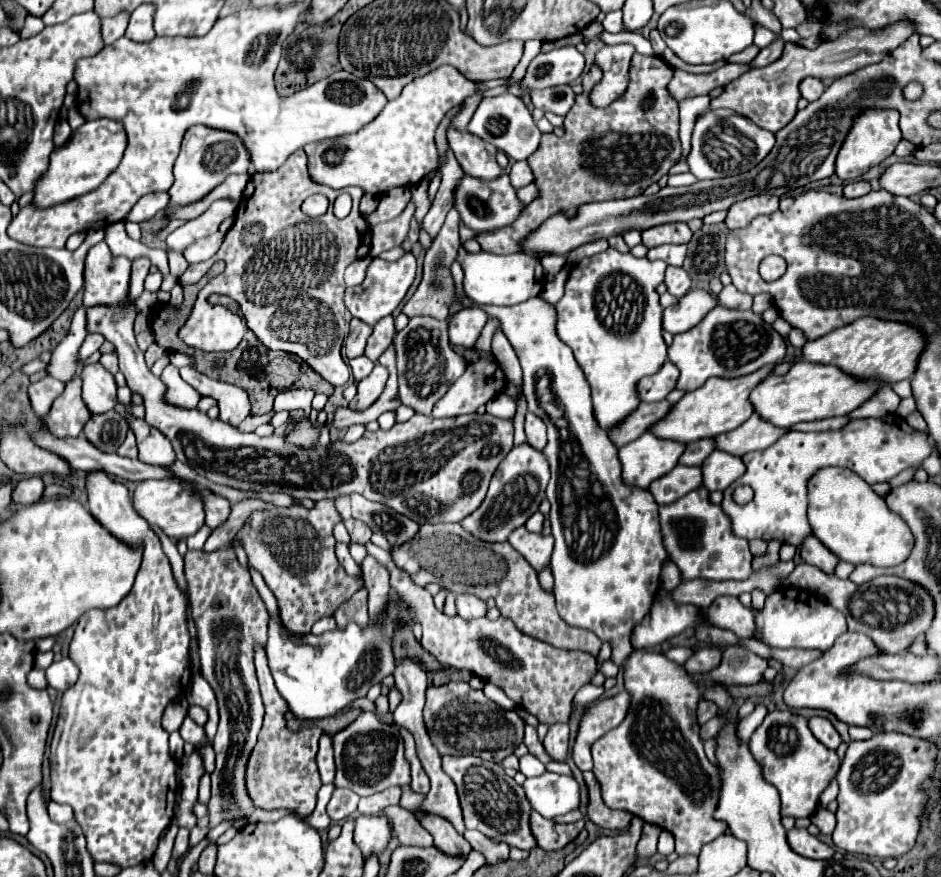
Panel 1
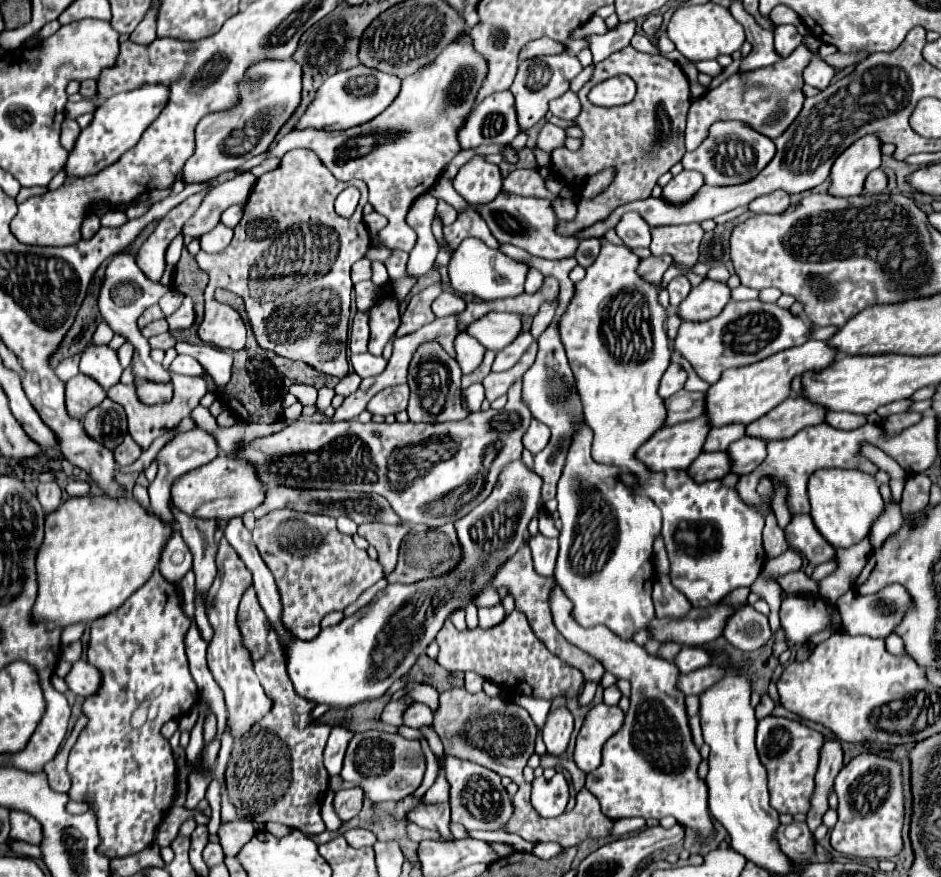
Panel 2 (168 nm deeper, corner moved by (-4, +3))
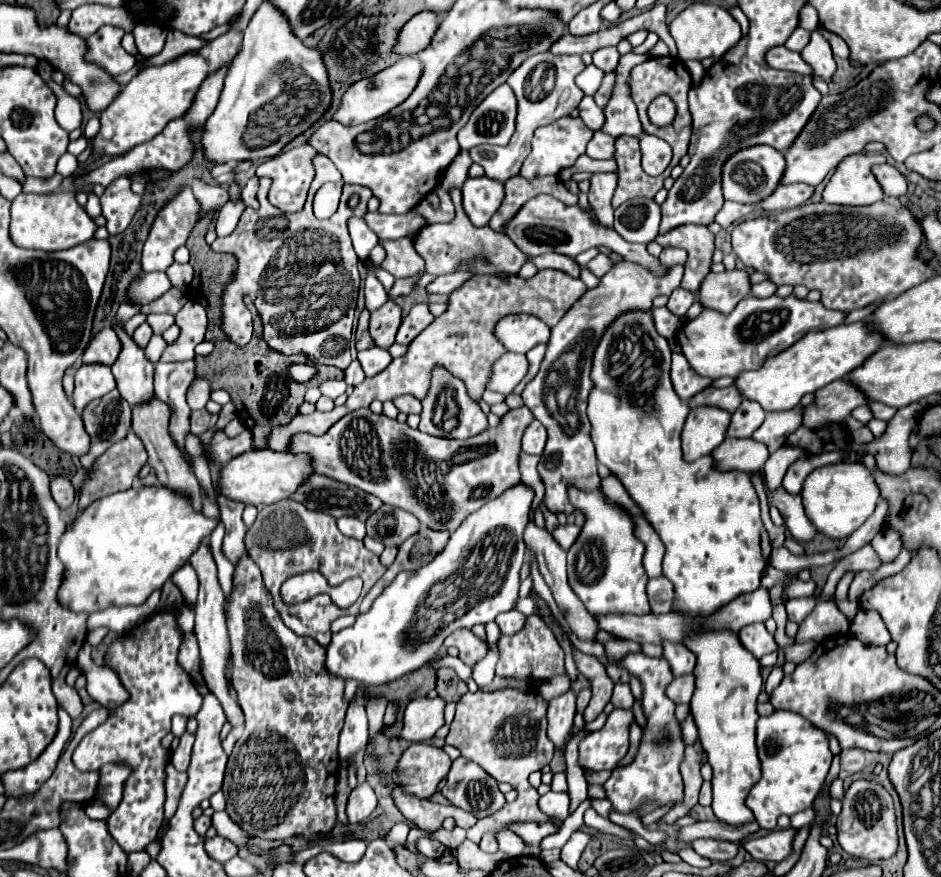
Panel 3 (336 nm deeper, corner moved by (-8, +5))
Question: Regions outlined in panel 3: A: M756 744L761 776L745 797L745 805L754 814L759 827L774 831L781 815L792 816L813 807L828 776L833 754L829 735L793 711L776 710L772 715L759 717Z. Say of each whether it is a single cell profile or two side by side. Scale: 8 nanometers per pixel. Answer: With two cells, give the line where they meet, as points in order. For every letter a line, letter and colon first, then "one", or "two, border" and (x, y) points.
A: one

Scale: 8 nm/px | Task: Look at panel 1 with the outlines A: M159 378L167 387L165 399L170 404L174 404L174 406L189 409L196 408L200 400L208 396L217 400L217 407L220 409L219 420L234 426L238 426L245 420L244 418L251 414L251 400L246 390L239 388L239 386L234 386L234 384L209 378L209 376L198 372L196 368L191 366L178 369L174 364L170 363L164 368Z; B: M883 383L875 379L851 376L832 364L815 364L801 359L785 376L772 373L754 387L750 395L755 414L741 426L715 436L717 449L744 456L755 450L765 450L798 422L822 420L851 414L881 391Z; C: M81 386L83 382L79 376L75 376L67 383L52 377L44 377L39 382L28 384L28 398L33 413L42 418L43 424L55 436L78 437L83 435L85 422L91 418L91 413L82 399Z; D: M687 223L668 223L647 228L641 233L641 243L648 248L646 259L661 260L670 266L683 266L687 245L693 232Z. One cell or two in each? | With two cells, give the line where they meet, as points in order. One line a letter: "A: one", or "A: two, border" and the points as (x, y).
A: two, border (179, 369), (179, 375), (202, 397)
B: two, border (755, 413), (775, 425), (790, 427)
C: two, border (65, 383), (61, 392), (52, 402), (49, 411), (42, 418)
D: two, border (686, 245), (662, 244), (649, 249)

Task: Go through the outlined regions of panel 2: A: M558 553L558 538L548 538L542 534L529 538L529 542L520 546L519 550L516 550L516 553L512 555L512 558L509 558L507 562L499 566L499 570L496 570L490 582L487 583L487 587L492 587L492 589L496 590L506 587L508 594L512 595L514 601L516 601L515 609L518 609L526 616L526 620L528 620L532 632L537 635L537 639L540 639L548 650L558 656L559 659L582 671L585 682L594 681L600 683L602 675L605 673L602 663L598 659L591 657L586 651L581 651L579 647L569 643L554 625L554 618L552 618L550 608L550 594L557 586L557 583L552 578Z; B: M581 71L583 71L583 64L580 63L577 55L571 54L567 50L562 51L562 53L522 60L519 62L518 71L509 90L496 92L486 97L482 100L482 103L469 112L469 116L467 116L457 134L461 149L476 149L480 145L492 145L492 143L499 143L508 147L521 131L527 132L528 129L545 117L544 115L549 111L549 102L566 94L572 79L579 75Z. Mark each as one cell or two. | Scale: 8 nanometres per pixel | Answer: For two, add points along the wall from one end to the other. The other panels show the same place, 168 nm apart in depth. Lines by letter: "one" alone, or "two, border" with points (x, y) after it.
A: two, border (527, 543), (534, 569), (540, 575), (551, 579)
B: two, border (509, 89), (514, 98), (517, 122), (521, 130)

